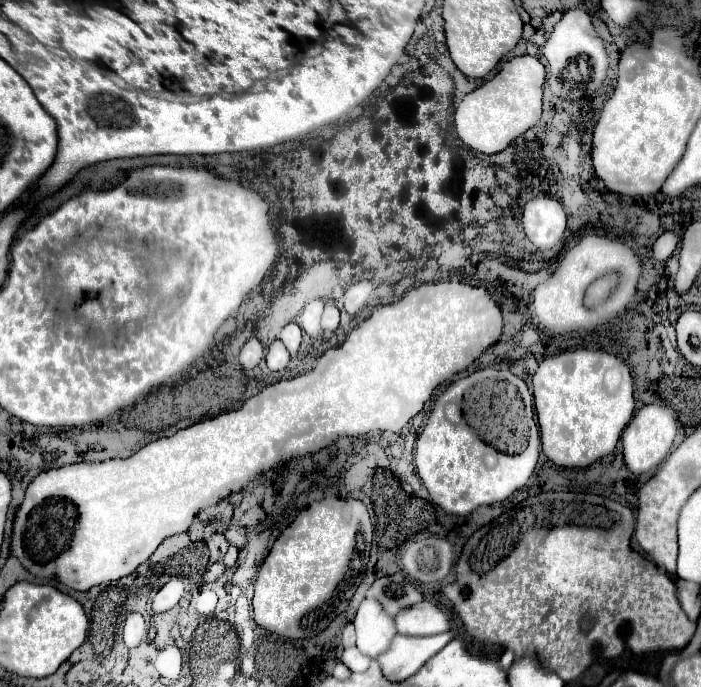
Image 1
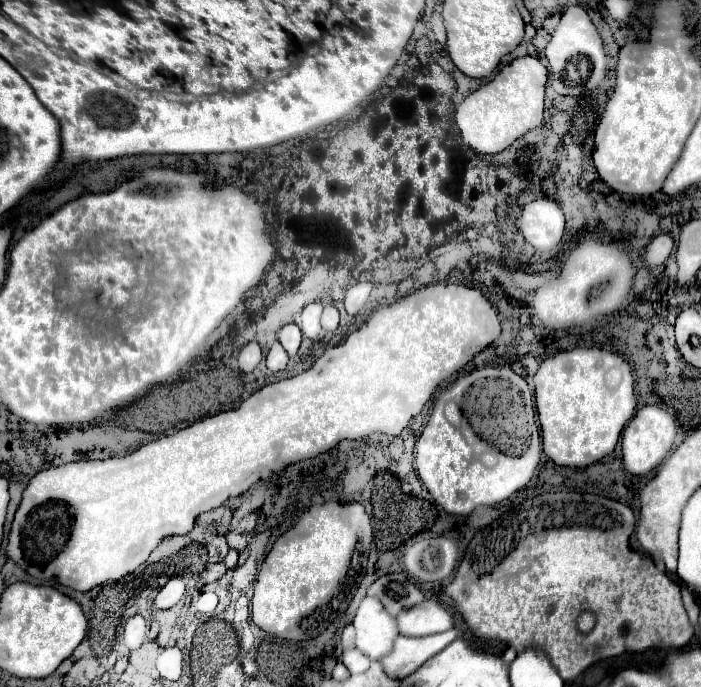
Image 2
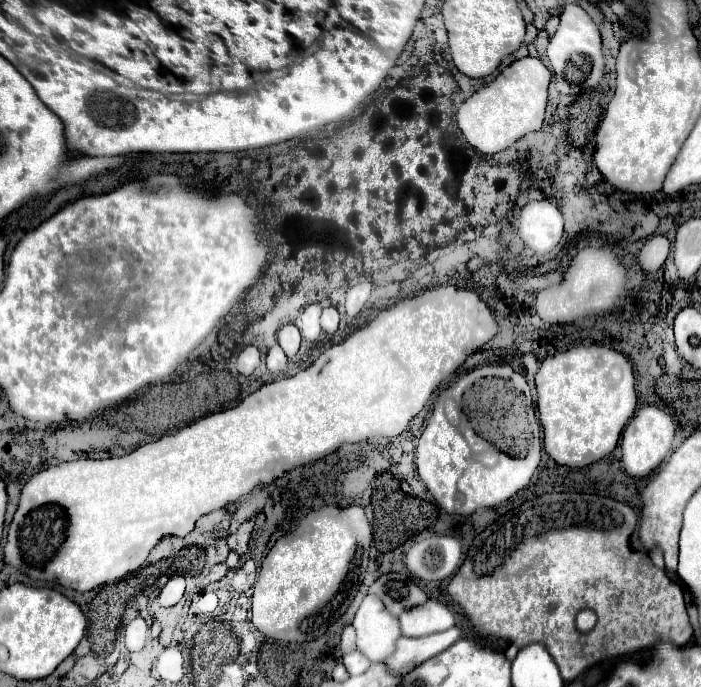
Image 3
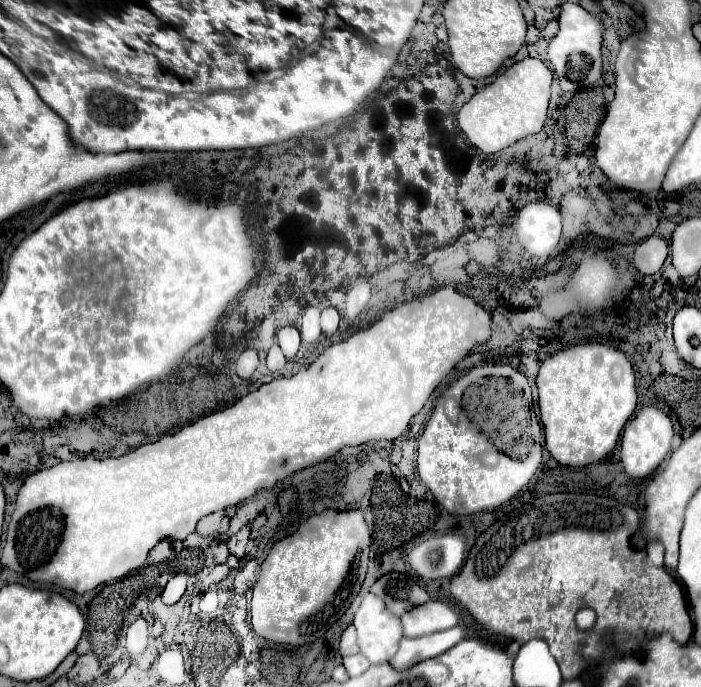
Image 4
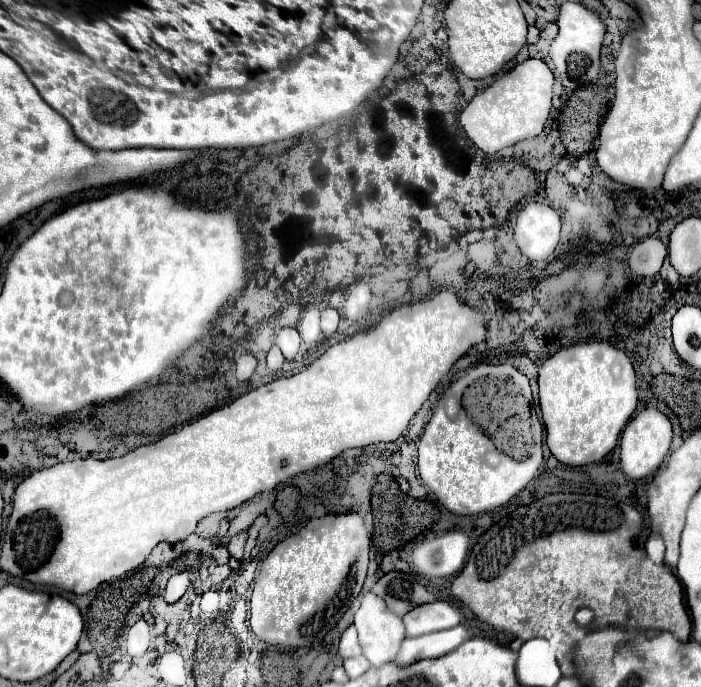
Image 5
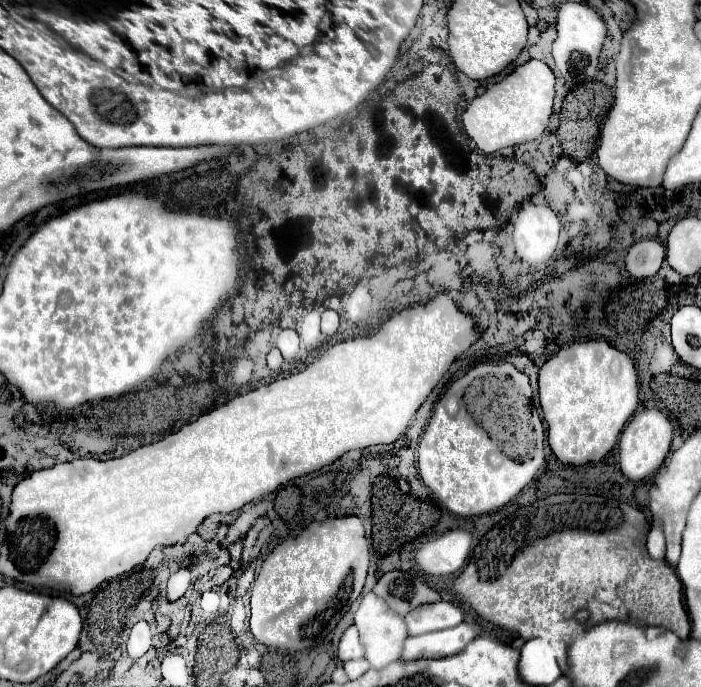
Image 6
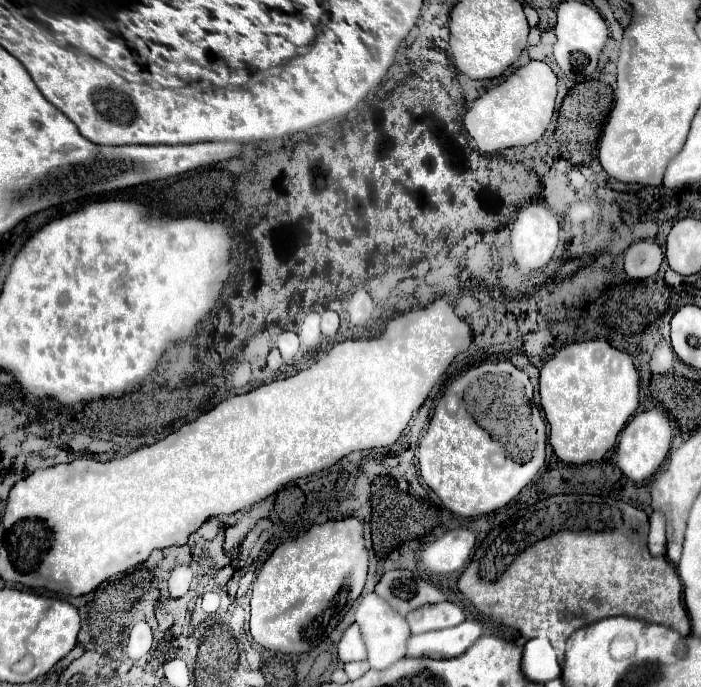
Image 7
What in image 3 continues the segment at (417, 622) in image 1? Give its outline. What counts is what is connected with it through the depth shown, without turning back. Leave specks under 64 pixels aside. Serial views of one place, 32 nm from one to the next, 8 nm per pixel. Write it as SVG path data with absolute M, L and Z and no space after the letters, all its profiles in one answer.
M426 600L426 604L402 612L398 620L402 636L428 636L452 628L456 624L456 614L438 600Z

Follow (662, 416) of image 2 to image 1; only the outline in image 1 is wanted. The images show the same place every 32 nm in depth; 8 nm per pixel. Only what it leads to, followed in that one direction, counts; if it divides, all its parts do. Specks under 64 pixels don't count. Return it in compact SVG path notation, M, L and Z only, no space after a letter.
M666 404L642 406L622 434L624 462L626 462L628 470L634 474L646 474L646 472L658 468L672 448L676 430L678 430L678 416L670 406L666 406Z

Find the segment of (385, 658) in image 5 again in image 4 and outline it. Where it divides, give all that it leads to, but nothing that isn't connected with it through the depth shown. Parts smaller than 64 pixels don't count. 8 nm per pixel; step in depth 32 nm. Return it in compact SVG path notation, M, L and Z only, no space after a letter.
M370 594L368 598L362 600L362 604L354 616L354 628L358 632L358 648L372 664L384 664L396 654L398 642L402 638L402 624L400 624L398 616L394 616L386 610L384 602L378 596Z

